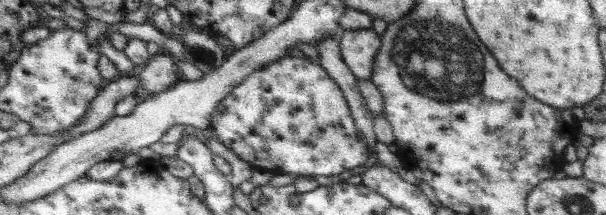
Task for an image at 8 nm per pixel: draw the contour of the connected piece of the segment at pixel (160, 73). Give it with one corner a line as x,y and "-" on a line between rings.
163,50
153,55
146,67
137,72
142,81
142,96
166,91
181,80
179,69
170,57
172,55

